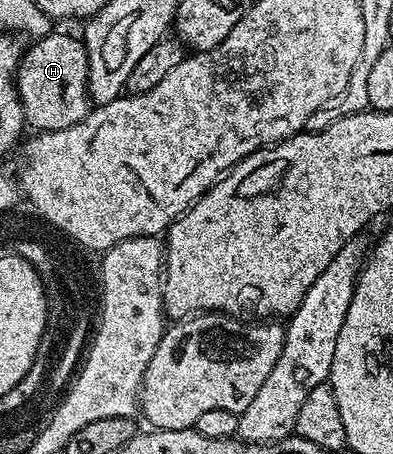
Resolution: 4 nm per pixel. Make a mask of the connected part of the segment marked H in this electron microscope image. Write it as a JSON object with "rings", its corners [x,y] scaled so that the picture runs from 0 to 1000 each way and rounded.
{"rings":[[[130,66],[115,79],[92,81],[84,97],[61,108],[53,143],[43,150],[43,205],[59,233],[64,271],[94,291],[127,291],[130,286],[170,286],[170,278],[191,278],[232,244],[226,218],[226,139],[214,86],[173,79],[165,70]]]}

